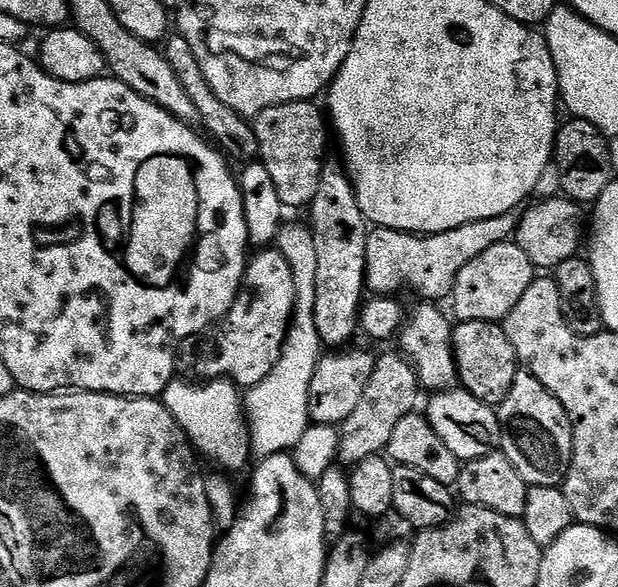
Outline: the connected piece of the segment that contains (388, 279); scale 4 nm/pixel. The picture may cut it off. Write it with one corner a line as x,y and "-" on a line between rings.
516,213
498,215
494,219
482,219
474,223
466,223
462,227
454,227
445,233
404,233
400,229
373,228
368,235
367,288
376,295
396,295
405,285
413,289
420,299
432,303
440,303
451,298
452,288
458,279
458,271
478,259
490,247
498,247
498,243
509,240
517,229

